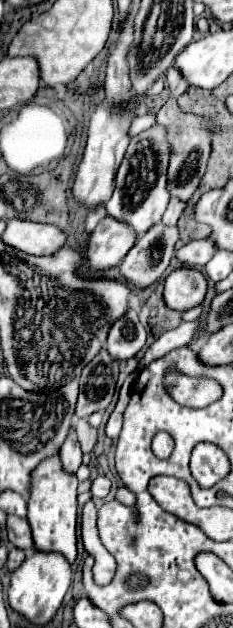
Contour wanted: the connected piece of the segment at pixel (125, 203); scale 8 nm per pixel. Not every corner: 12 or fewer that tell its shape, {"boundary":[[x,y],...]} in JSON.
{"boundary":[[161,124],[137,134],[107,214],[137,236],[171,200],[171,150]]}

